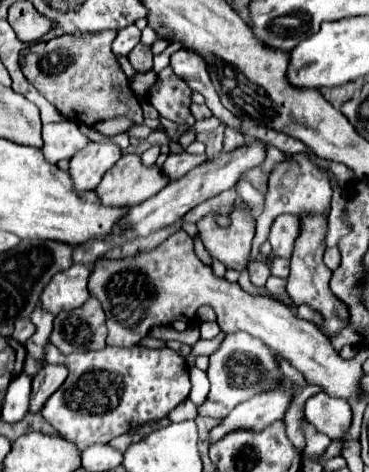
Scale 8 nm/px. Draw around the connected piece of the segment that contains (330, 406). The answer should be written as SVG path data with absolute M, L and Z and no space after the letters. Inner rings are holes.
M317 393L305 403L305 417L317 431L329 435L331 439L341 439L351 425L351 405L347 399L331 397L327 393Z

